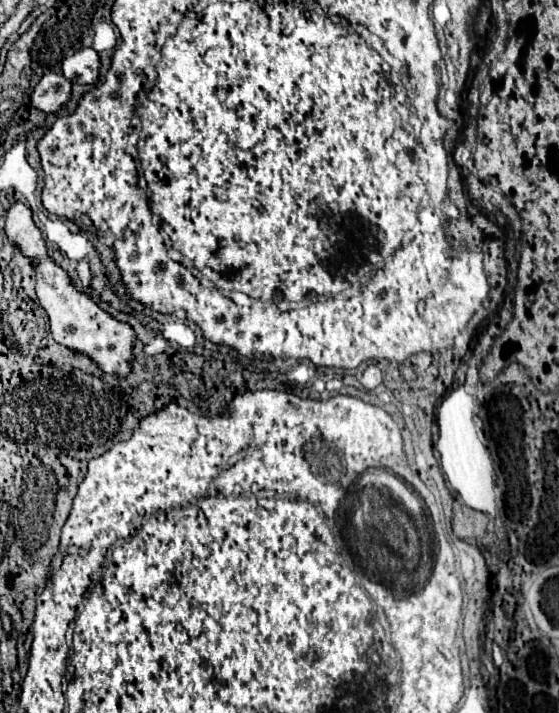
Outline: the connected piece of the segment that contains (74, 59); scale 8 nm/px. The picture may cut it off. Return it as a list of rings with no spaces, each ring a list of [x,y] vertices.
[[[81,48],[63,60],[61,72],[71,82],[93,84],[99,78],[99,56],[93,48]]]

